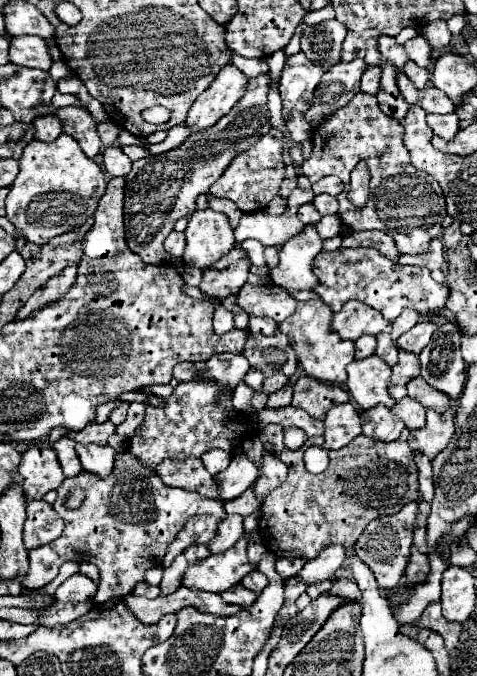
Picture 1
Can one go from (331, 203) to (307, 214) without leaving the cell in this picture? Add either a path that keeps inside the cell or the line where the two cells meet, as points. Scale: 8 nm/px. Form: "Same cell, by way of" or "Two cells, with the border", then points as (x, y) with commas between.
Two cells, with the border (312, 203), (314, 204), (314, 207), (322, 214), (322, 216)

